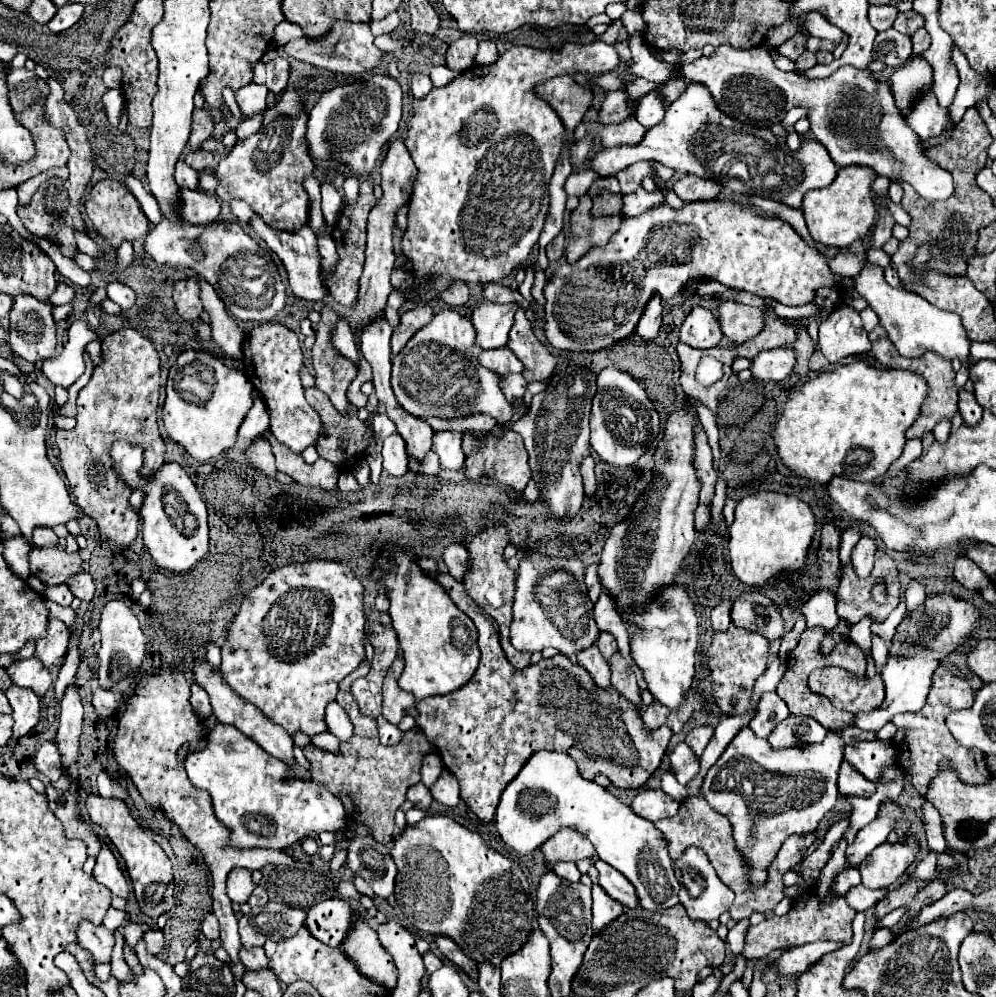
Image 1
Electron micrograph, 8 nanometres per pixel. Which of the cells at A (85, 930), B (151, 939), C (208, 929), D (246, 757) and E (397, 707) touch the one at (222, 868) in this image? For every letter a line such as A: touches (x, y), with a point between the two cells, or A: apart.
A: apart
B: apart
C: touches (218, 923)
D: touches (219, 819)
E: apart

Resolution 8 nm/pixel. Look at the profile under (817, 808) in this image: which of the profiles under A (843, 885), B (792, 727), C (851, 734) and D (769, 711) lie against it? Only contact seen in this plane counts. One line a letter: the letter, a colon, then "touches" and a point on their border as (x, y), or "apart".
A: apart
B: touches (796, 745)
C: touches (841, 737)
D: touches (756, 734)

